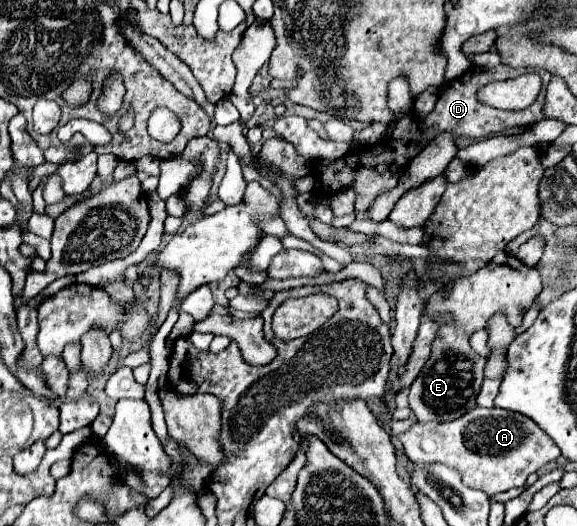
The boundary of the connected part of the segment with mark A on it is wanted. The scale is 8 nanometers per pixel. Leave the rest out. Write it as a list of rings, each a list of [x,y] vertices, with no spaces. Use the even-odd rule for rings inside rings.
[[[476,407],[464,417],[444,425],[414,423],[410,431],[402,433],[398,439],[412,463],[442,463],[454,467],[462,475],[466,487],[480,489],[486,495],[524,487],[530,473],[536,473],[540,467],[560,457],[560,447],[556,447],[556,443],[530,417],[498,407]]]

